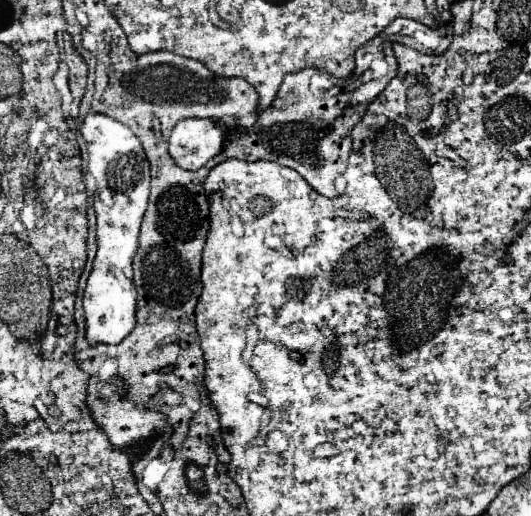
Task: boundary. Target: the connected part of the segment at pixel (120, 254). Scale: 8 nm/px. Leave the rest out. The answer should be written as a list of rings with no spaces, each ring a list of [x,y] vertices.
[[[88,114],[80,128],[86,144],[88,144],[88,172],[98,180],[98,190],[94,196],[94,210],[98,218],[98,252],[94,260],[94,268],[88,278],[88,286],[84,290],[84,316],[86,316],[86,340],[90,344],[120,344],[136,326],[136,288],[132,280],[132,258],[138,250],[138,234],[140,224],[148,206],[150,196],[150,162],[144,154],[142,142],[138,136],[122,122],[106,116],[106,114]]]

